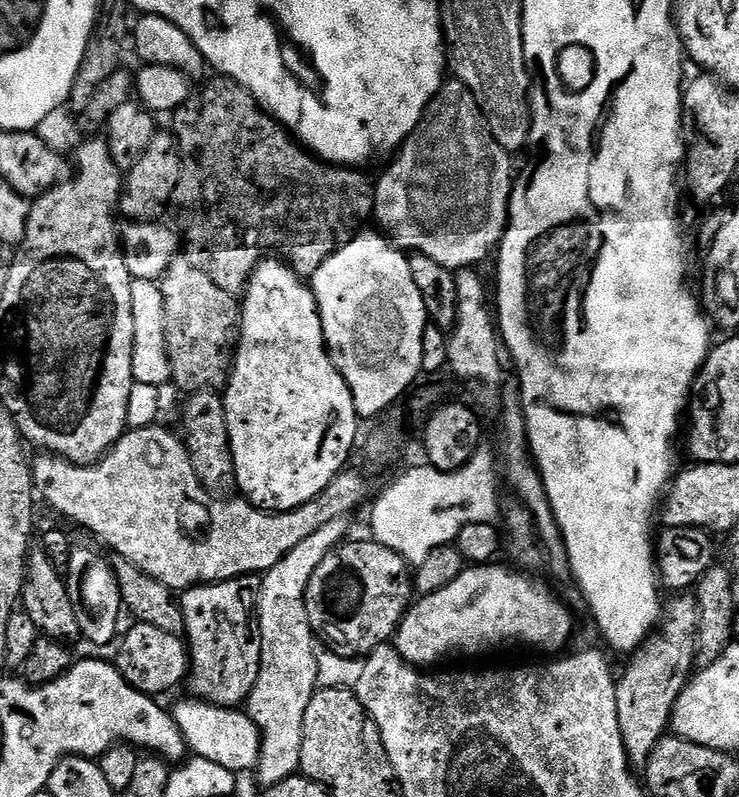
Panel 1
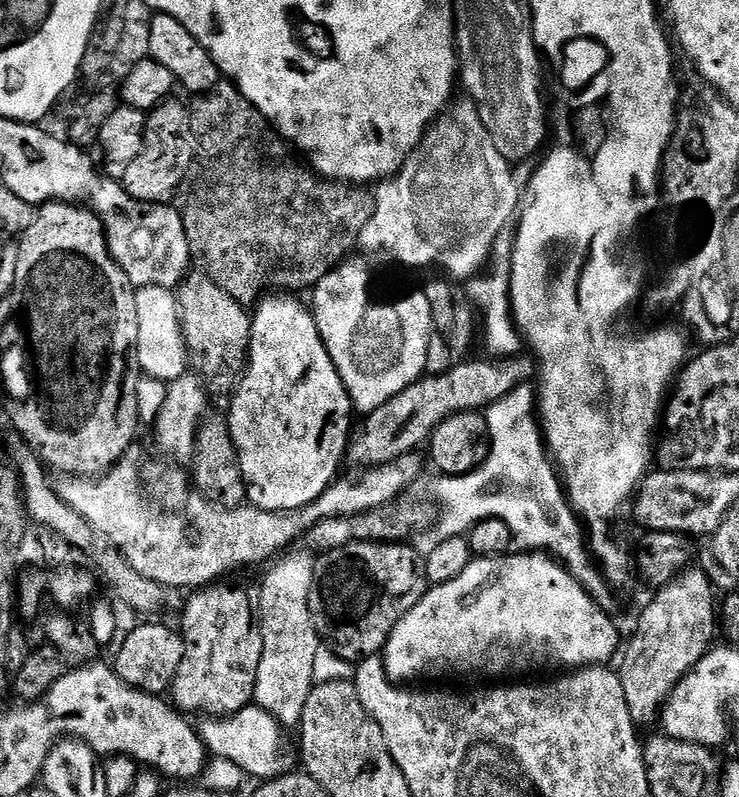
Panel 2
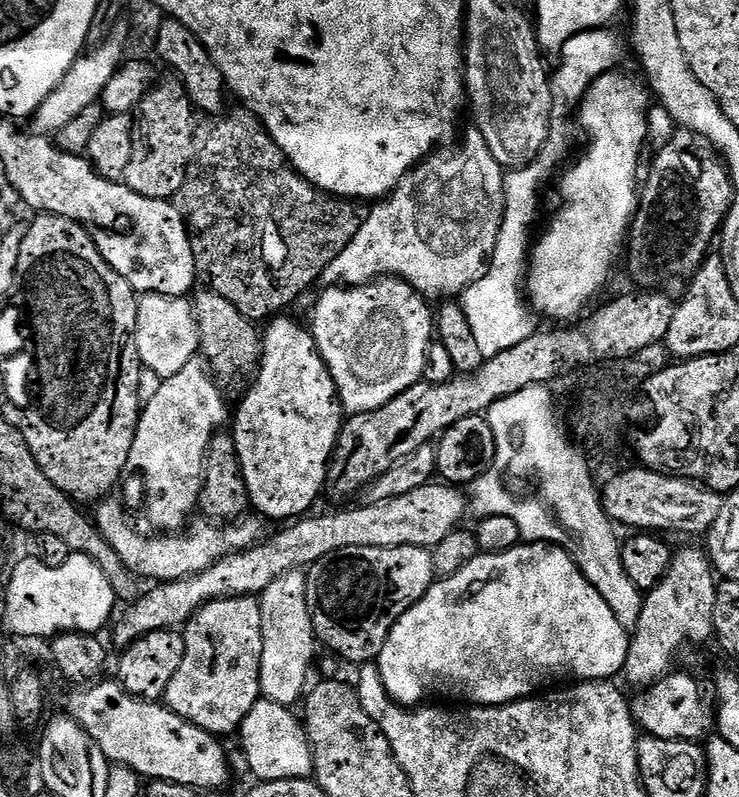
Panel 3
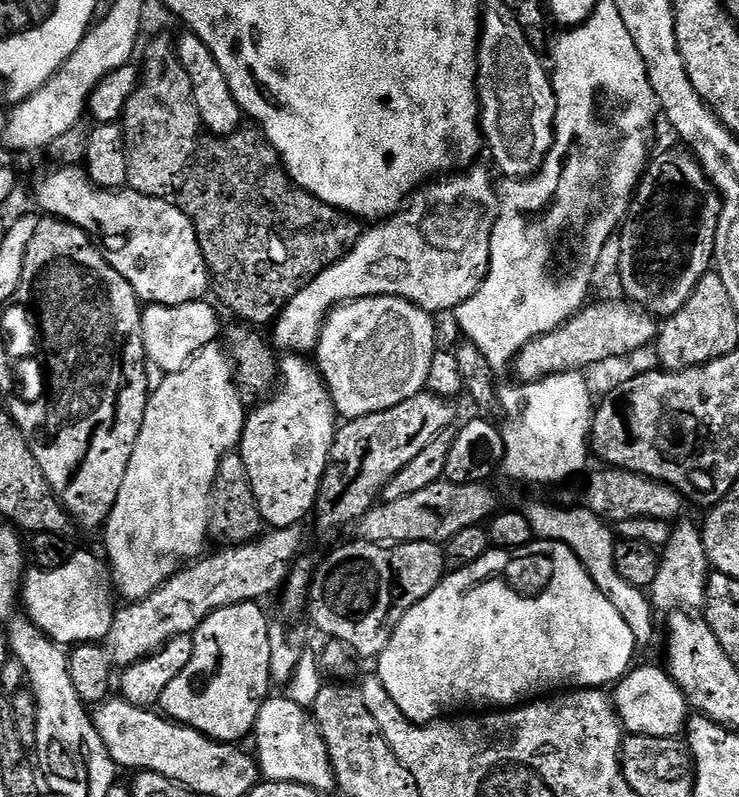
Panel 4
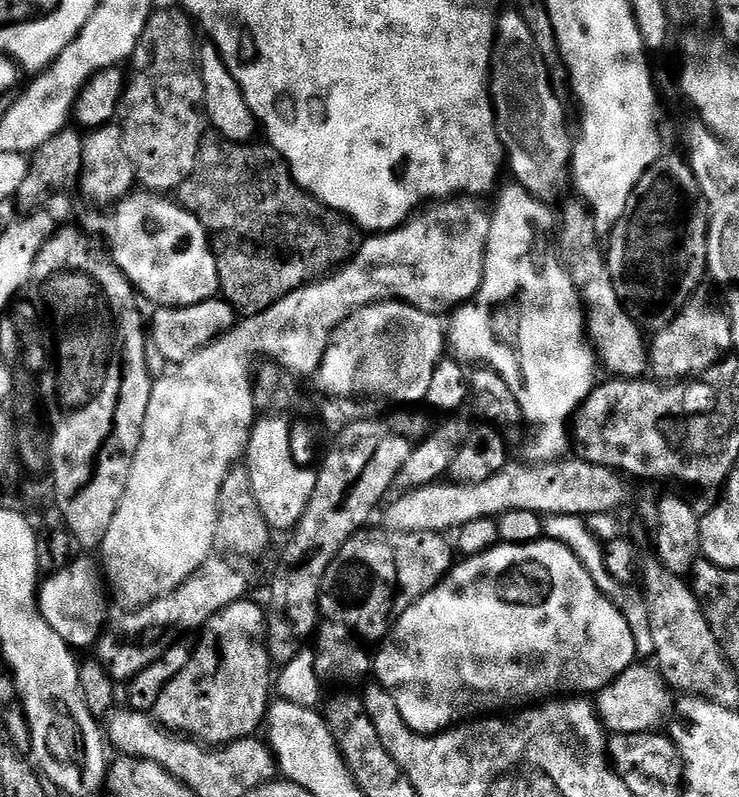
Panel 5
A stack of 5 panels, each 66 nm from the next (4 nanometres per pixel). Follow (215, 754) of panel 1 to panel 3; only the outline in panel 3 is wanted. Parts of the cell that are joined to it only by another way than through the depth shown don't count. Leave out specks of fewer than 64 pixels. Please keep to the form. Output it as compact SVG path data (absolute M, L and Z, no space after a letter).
M260 699L238 729L246 760L259 781L309 779L315 771L312 745L301 719L287 705Z

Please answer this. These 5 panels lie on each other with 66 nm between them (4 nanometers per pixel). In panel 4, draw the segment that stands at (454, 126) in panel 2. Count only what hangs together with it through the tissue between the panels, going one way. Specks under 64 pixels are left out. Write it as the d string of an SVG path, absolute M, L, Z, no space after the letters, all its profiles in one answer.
M473 166L433 179L417 188L408 197L401 211L373 223L369 227L372 229L369 232L367 229L337 264L322 270L322 274L318 274L318 278L314 278L310 286L298 290L298 294L288 300L270 328L275 347L285 348L283 351L288 354L315 353L316 344L324 329L324 319L336 305L347 304L350 300L371 296L400 296L426 313L437 314L436 312L451 313L470 299L483 286L487 277L491 234L499 216L494 179L486 169L480 167Z

